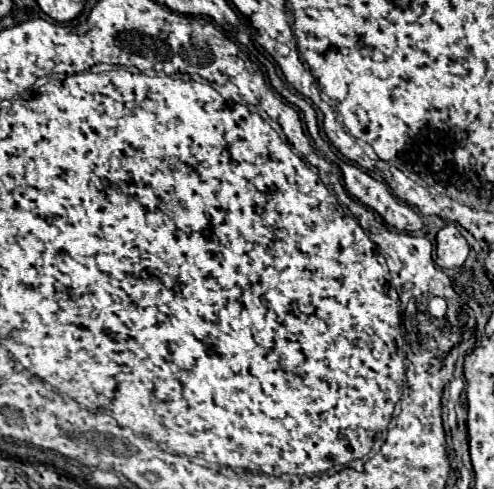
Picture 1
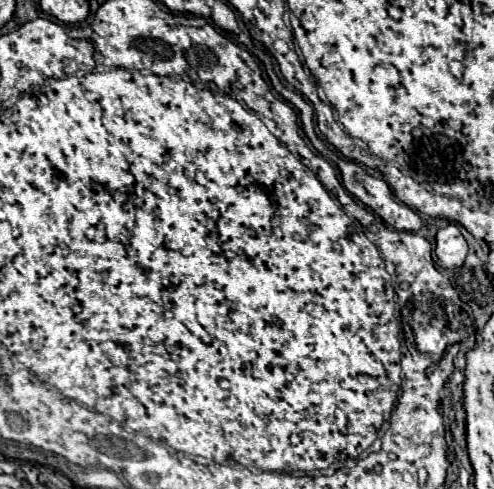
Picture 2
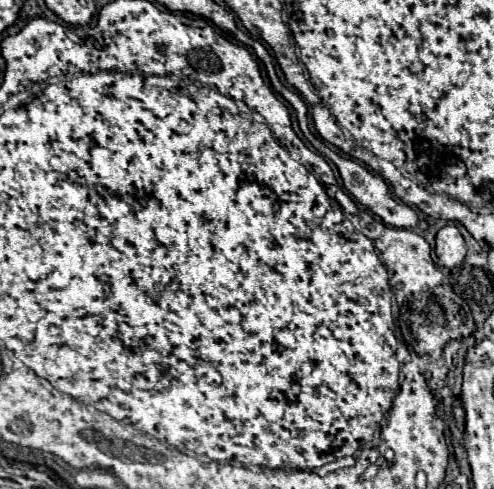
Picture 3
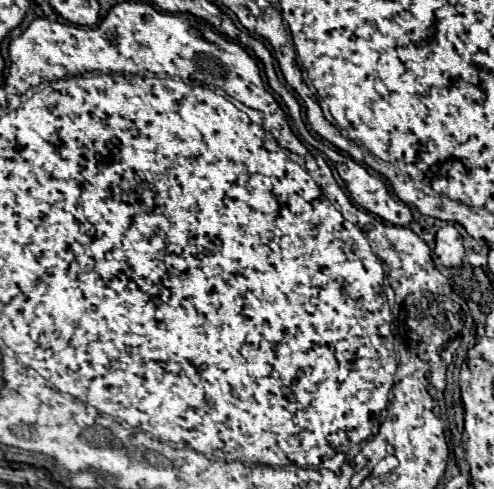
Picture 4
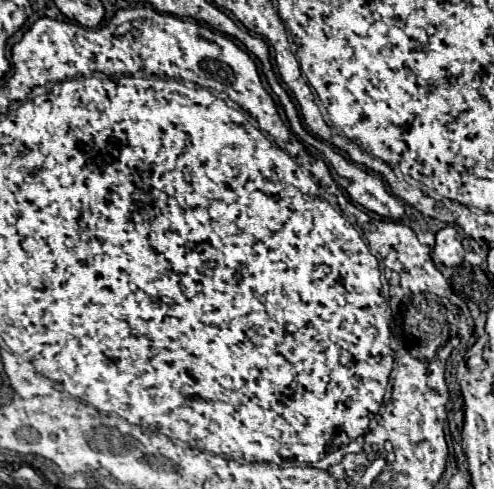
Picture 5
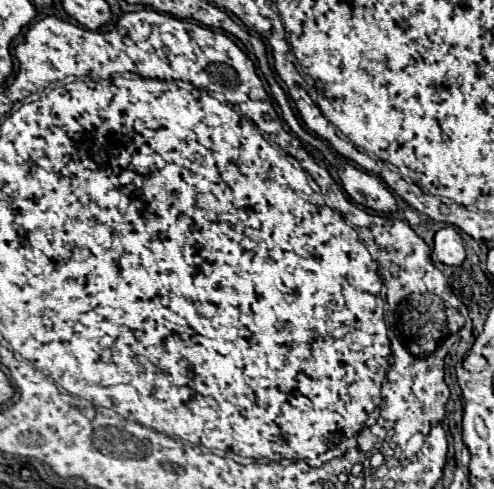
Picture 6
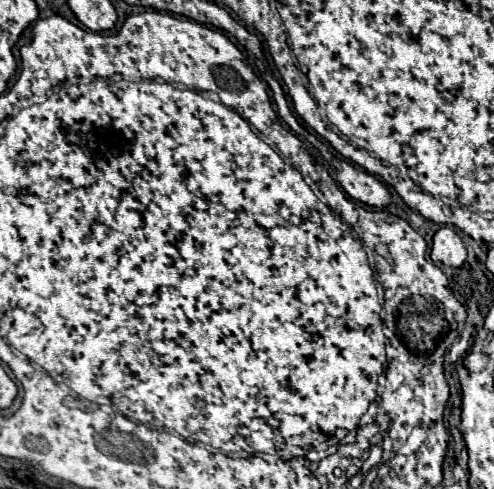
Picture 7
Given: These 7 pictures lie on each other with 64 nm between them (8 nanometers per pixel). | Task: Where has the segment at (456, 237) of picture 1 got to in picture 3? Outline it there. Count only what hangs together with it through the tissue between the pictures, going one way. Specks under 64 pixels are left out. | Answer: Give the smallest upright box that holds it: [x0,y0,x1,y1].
[436,224,466,268]

